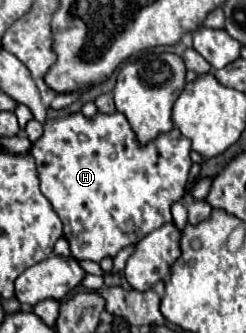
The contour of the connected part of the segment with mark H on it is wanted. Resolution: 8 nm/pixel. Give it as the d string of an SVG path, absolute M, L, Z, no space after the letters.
M119 112L97 114L93 120L87 120L83 114L47 120L43 136L31 148L41 180L41 192L63 222L63 234L69 240L71 256L75 260L93 262L101 262L105 256L113 258L121 248L137 244L149 232L171 222L171 204L181 200L191 168L189 152L191 142L177 128L157 136L147 146L139 146L127 118Z

